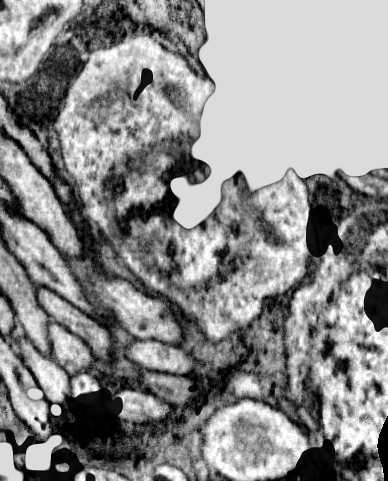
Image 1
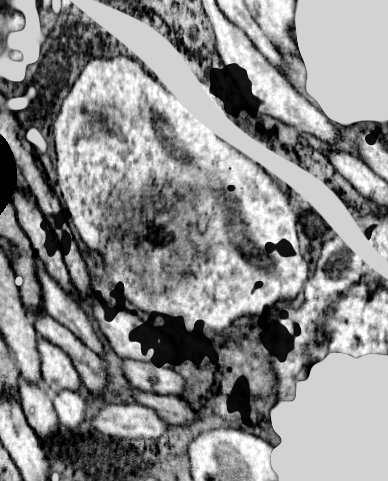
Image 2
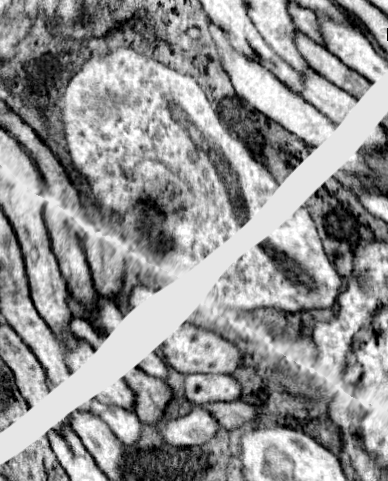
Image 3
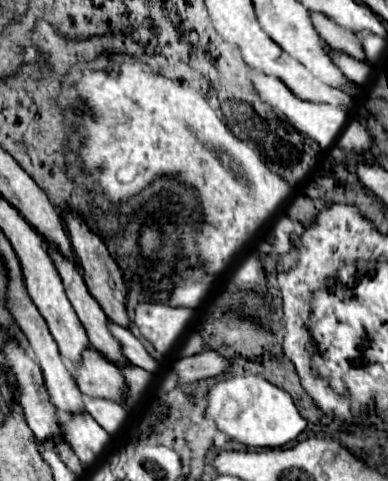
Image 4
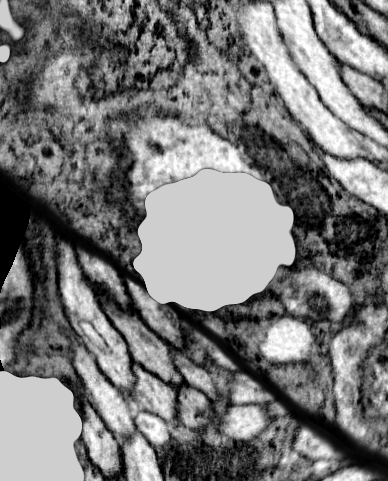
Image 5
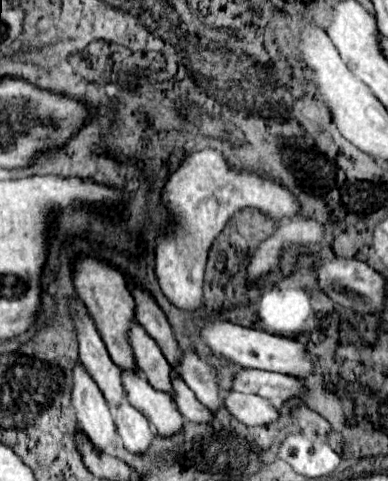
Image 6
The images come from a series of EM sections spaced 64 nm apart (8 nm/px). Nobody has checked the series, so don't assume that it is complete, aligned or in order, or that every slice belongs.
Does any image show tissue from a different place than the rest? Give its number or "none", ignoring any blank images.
none

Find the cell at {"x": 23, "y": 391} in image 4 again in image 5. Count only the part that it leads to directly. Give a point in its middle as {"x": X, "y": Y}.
{"x": 103, "y": 448}

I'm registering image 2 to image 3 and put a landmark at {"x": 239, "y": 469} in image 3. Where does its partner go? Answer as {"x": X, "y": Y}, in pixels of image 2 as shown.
{"x": 200, "y": 476}

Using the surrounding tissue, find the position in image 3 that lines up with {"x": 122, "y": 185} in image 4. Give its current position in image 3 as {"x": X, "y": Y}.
{"x": 125, "y": 172}

